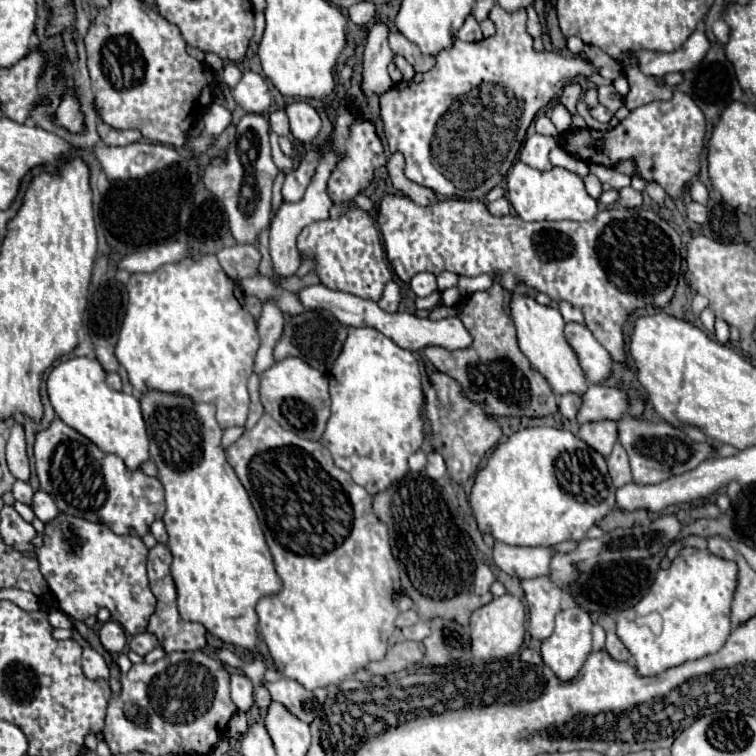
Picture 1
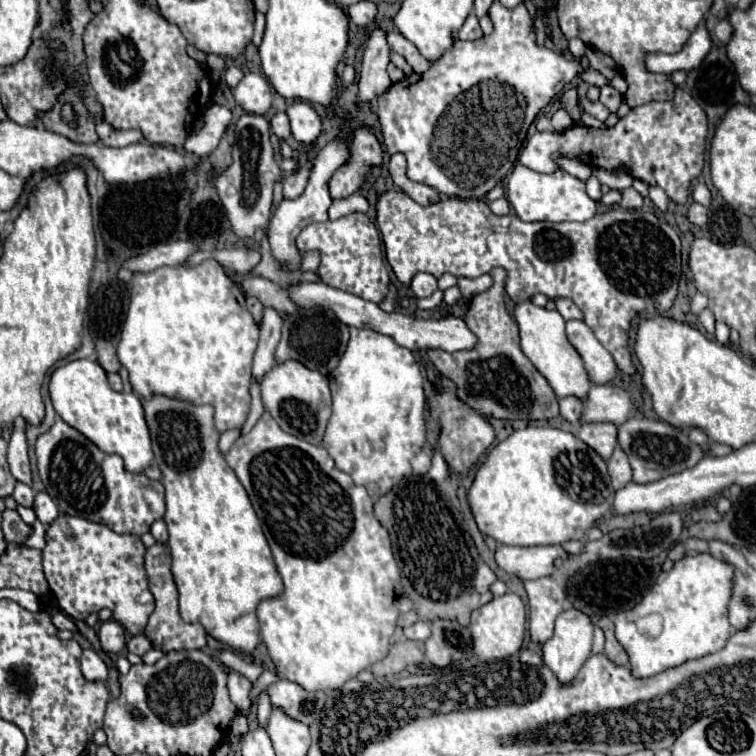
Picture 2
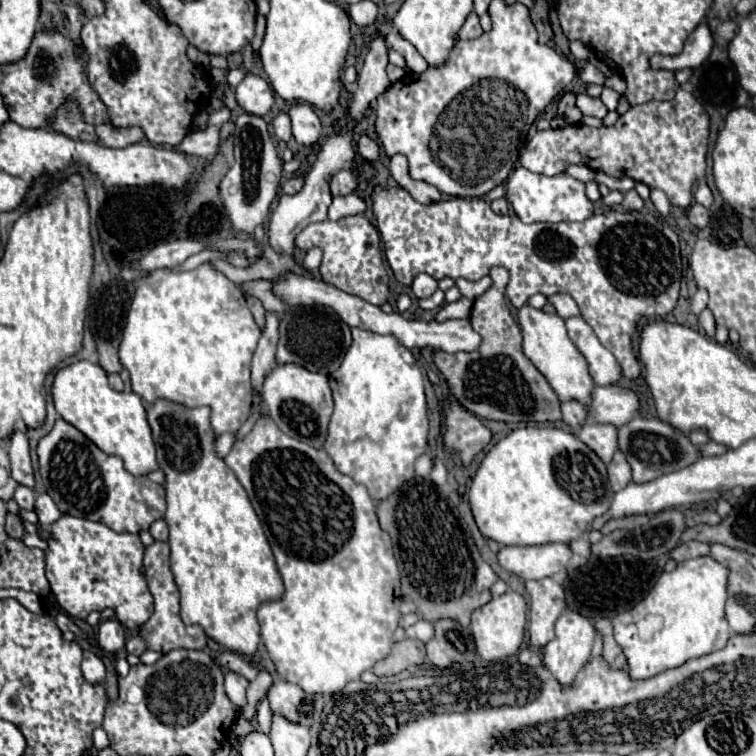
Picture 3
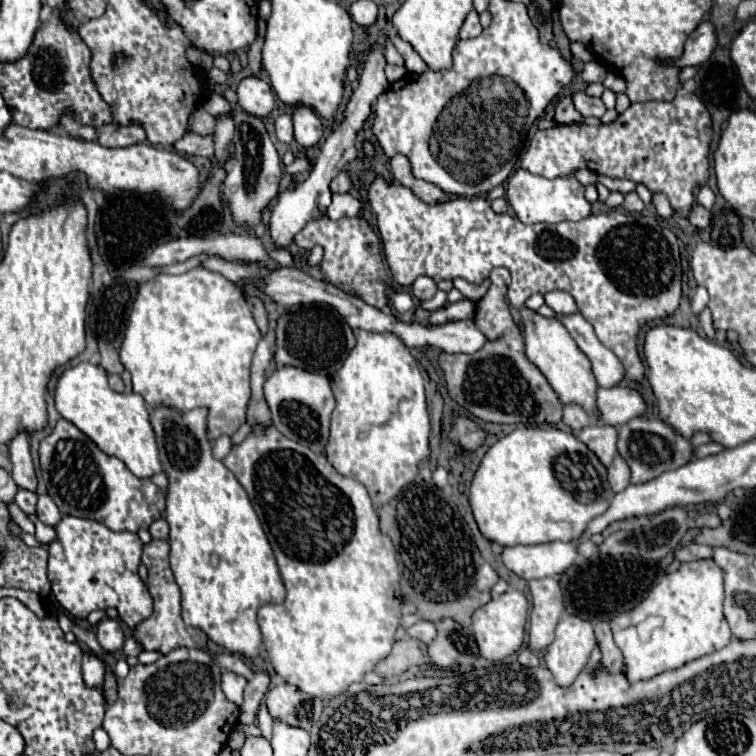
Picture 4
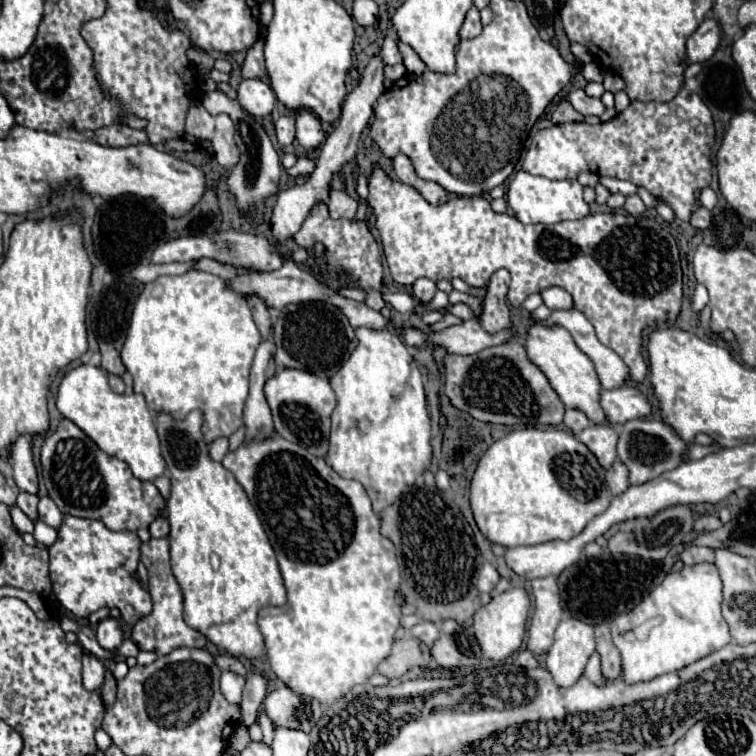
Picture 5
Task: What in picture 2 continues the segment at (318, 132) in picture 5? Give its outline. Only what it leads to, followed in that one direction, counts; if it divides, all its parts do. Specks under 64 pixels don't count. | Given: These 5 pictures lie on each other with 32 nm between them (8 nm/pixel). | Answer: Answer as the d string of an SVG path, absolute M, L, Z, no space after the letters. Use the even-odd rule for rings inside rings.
M294 102L294 104L290 104L286 114L290 118L292 136L298 142L312 144L318 138L318 134L322 130L322 122L320 122L320 116L316 114L316 110L308 102Z

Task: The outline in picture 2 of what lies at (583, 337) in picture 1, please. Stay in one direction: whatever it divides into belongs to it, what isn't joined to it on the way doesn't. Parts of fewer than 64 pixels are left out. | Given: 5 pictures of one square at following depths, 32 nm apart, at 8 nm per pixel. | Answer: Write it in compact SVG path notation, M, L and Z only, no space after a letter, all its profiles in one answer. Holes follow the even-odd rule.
M580 320L566 322L566 336L580 354L584 368L590 376L590 382L606 384L616 376L616 362L612 354L596 340L592 330L584 322Z

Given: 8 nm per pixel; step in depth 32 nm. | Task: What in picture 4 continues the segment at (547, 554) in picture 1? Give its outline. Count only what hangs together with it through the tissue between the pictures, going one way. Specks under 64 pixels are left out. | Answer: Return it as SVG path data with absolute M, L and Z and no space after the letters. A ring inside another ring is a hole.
M548 542L538 546L512 546L500 554L502 564L524 580L562 574L576 558L576 542Z

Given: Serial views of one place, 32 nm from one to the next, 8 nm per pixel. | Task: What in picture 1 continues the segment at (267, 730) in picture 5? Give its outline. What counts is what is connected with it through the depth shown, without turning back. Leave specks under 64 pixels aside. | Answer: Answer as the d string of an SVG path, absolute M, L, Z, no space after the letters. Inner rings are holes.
M262 685L256 686L254 689L254 700L259 709L261 719L263 720L266 714L266 708L271 702L268 690Z

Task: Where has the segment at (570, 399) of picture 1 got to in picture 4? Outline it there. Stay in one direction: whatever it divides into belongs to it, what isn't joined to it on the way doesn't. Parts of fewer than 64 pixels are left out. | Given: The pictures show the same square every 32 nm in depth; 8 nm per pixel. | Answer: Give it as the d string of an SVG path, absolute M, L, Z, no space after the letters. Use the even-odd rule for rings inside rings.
M564 404L562 412L564 412L564 424L568 424L574 430L574 434L590 424L590 416L578 404Z

